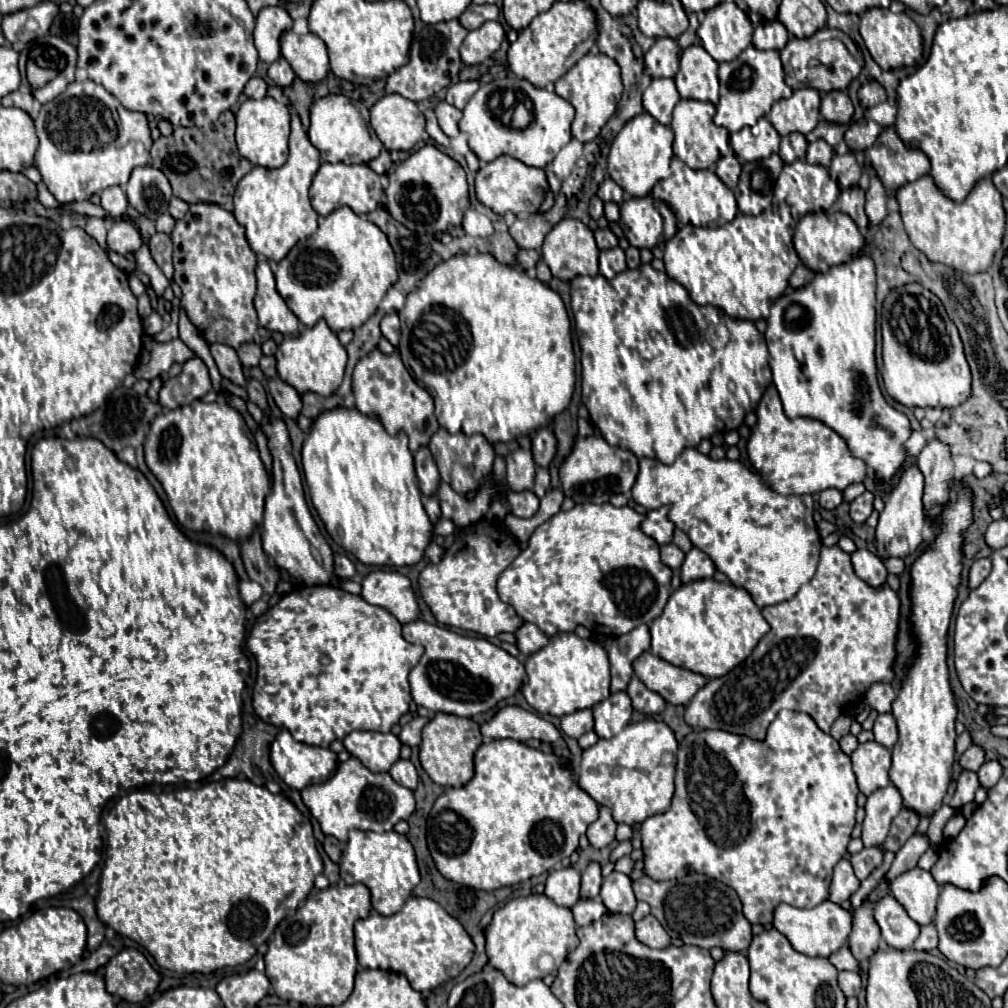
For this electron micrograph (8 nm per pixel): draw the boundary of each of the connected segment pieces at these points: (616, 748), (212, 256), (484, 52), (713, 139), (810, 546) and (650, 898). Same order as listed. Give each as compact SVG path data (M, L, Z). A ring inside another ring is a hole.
M645 719L627 725L611 739L599 739L583 751L577 773L579 787L589 793L599 805L613 811L617 823L635 825L651 815L665 813L673 797L673 777L677 763L677 741L673 731L663 721Z
M195 203L189 207L183 219L177 221L171 233L175 251L173 251L173 267L175 267L175 283L181 287L181 307L185 309L189 321L199 329L207 343L223 343L233 349L239 349L243 343L255 341L257 333L257 313L253 307L255 299L255 267L257 255L249 247L245 239L243 227L235 221L233 213L225 211L219 205L211 203Z
M487 21L479 29L467 33L459 53L465 65L477 65L493 57L493 53L501 47L505 39L505 31L499 21Z
M681 99L673 109L673 121L671 121L671 129L675 133L673 151L691 169L711 169L711 165L715 165L717 159L731 152L729 131L713 122L715 111L713 103L695 99Z
M685 449L671 465L659 463L657 459L641 459L639 475L633 485L633 499L649 511L669 505L669 519L673 521L673 525L687 533L697 549L705 551L711 557L717 571L725 573L731 585L749 591L757 607L767 607L791 599L799 591L799 587L815 575L821 537L813 521L813 497L779 495L771 491L761 481L761 477L755 471L749 471L741 461L713 461L697 449Z
M687 875L675 881L653 881L651 877L641 877L633 883L637 901L645 901L651 907L651 915L663 925L663 929L703 949L721 947L725 951L745 953L751 943L751 923L743 917L741 901L737 893L705 875Z

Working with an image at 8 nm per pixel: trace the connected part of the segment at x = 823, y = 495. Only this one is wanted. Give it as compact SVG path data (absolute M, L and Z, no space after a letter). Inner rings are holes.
M825 489L819 493L817 501L823 509L835 509L843 501L843 497L841 497L841 491L837 491L837 489Z

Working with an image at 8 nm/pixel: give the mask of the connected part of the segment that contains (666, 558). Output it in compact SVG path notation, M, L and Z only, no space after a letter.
M673 543L661 545L661 561L663 561L667 567L679 569L681 563L683 563L683 559L685 559L685 553L683 553L677 545L673 545Z

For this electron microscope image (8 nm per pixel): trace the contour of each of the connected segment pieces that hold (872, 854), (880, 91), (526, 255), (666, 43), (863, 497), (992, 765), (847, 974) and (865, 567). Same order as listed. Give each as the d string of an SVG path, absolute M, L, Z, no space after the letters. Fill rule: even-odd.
M869 847L869 849L863 849L855 855L851 855L851 865L855 869L855 875L857 879L867 879L869 873L873 869L877 869L879 865L883 863L883 851L879 851L879 847Z
M869 81L859 89L859 103L865 109L869 109L877 103L885 103L885 101L887 101L887 93L877 81Z
M519 249L519 253L515 255L515 259L517 259L517 263L519 263L525 271L529 271L529 269L533 269L535 263L539 261L539 253L537 253L537 251L529 251L529 249Z
M655 39L655 45L645 53L645 75L651 79L675 77L679 71L679 51L675 39Z
M865 491L851 503L851 519L855 523L865 523L867 521L867 517L873 511L873 497L875 495L871 491Z
M987 761L987 763L983 763L983 765L981 765L981 769L977 771L977 777L979 777L981 787L991 789L991 787L999 781L1001 771L1003 771L1003 767L1001 767L997 761Z
M839 971L839 987L841 991L847 995L847 997L853 997L861 991L863 987L863 981L861 981L861 975L859 973L853 973L853 971Z
M857 549L857 551L851 555L851 561L853 561L855 573L857 573L865 583L869 583L869 585L875 587L875 589L881 587L881 585L885 585L889 573L887 573L883 561L881 561L875 553L871 553L871 551L867 551L867 549Z

